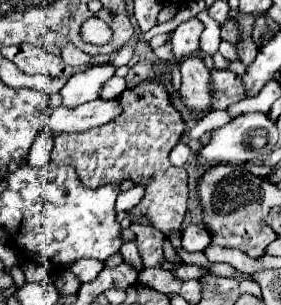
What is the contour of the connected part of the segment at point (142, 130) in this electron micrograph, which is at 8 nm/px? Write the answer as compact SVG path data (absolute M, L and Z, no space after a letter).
M145 82L135 90L127 90L119 96L123 104L123 124L113 120L111 124L91 128L83 134L61 134L55 138L53 158L77 168L79 178L89 188L99 188L103 184L119 184L123 180L133 180L135 184L145 182L147 192L141 204L131 210L131 220L141 220L143 214L155 224L157 230L165 232L175 248L181 246L183 216L187 212L187 172L175 170L169 162L171 148L179 142L185 130L181 114L173 108L169 94L159 82Z

